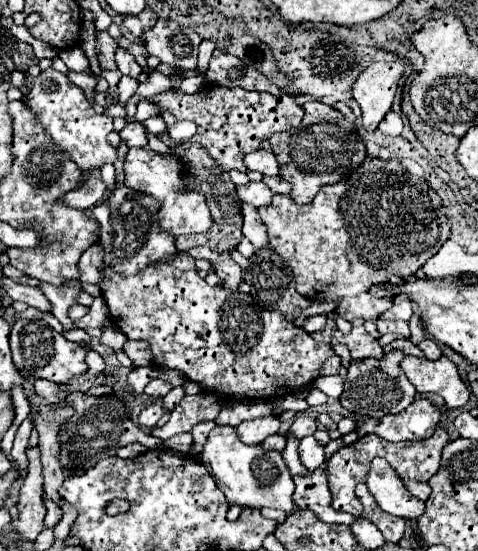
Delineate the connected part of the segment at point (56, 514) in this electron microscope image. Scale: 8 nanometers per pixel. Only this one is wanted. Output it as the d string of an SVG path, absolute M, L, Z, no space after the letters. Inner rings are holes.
M44 495L44 503L46 503L46 509L48 509L48 515L46 515L46 527L54 527L60 519L62 519L62 509L50 501L46 495Z

